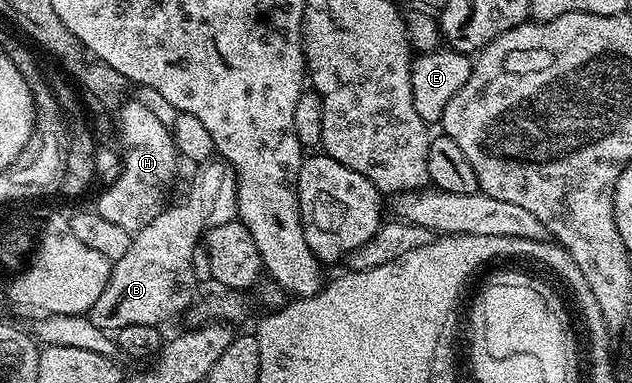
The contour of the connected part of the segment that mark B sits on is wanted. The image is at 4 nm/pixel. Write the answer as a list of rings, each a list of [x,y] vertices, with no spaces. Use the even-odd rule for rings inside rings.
[[[208,160],[196,170],[183,202],[168,205],[149,224],[134,231],[125,256],[112,265],[109,284],[89,312],[97,328],[114,332],[129,324],[159,326],[196,301],[193,252],[209,228],[234,222],[239,213],[237,176],[228,162]]]

